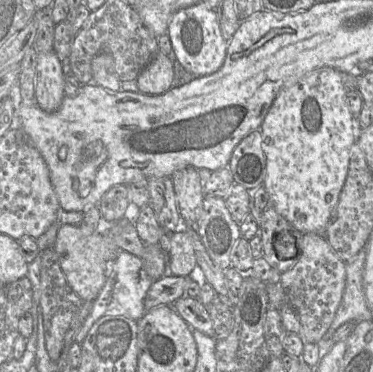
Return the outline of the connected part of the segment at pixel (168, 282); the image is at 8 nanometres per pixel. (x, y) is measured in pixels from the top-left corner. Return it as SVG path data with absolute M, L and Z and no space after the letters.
M164 276L153 281L144 299L146 311L158 306L173 306L176 300L185 296L190 281L189 276Z

